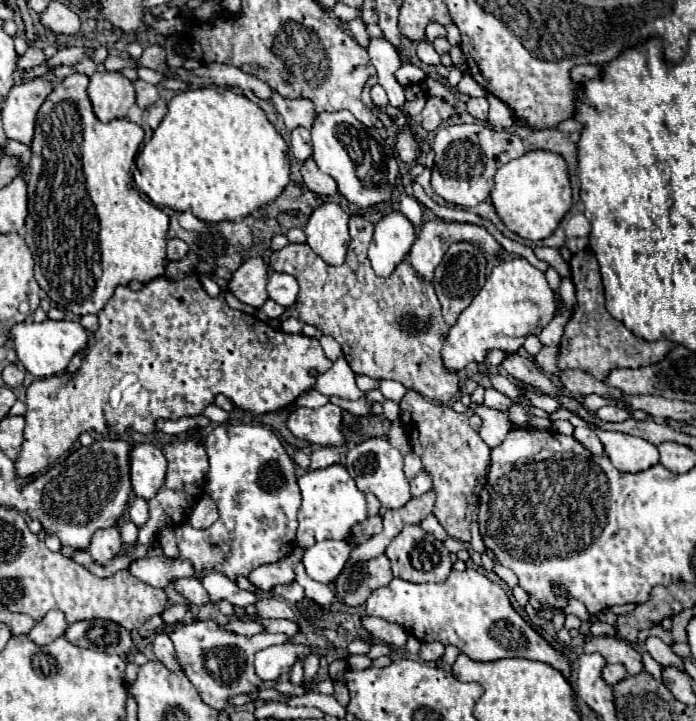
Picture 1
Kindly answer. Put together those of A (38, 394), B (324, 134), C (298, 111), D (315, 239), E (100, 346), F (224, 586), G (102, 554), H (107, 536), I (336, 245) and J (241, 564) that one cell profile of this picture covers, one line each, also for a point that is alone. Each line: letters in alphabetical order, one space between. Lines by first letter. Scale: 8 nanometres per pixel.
A E
B
C
D I
F
G H
J

